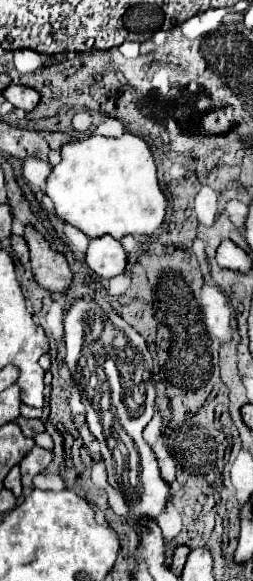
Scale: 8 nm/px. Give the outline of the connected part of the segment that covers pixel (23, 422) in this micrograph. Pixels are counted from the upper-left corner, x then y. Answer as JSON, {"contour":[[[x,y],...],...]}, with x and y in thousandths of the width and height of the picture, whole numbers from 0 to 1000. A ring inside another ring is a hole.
{"contour":[[[75,716],[67,726],[75,726],[75,733],[83,733],[83,740],[91,740],[91,747],[99,747],[107,754],[138,754],[138,747],[178,744],[178,730],[170,730],[162,723],[115,723],[115,719]]]}

